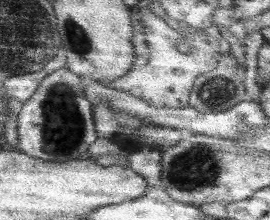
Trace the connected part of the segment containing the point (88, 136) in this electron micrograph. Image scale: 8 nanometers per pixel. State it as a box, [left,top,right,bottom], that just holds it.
[19,68,101,162]

